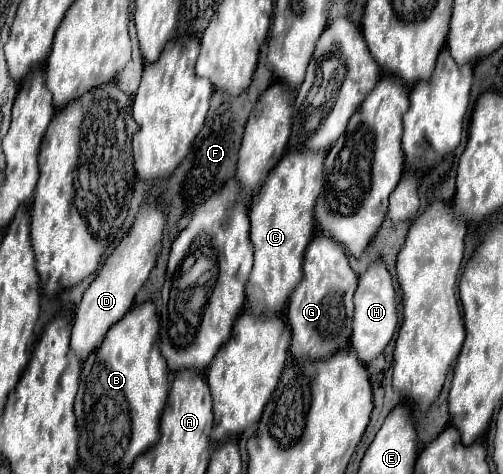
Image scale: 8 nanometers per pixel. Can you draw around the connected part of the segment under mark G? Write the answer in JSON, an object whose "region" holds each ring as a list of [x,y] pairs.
{"region":[[[324,234],[314,236],[308,244],[302,272],[304,276],[288,302],[288,322],[292,328],[290,352],[298,360],[328,358],[336,350],[344,348],[350,340],[354,314],[352,294],[358,286],[358,276],[350,270],[344,248]]]}

